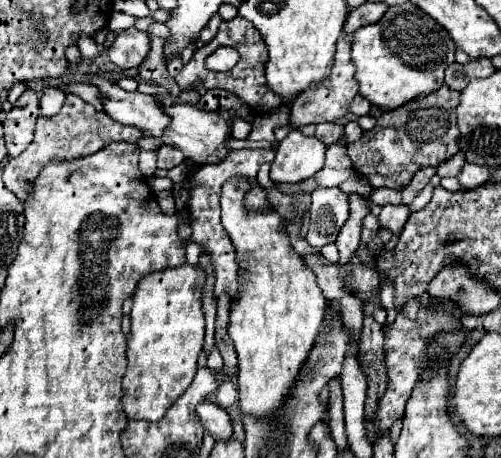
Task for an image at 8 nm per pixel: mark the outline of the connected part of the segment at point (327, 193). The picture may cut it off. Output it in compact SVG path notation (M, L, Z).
M317 187L313 193L307 241L315 249L335 243L343 223L347 221L347 195L337 187Z

